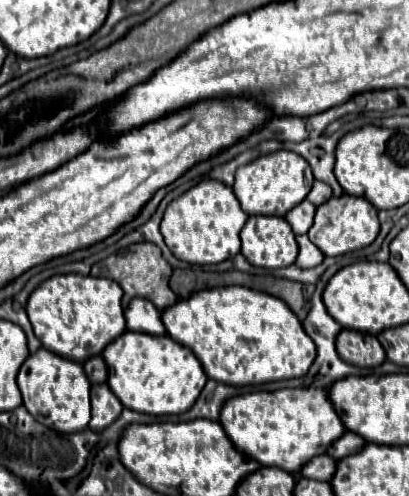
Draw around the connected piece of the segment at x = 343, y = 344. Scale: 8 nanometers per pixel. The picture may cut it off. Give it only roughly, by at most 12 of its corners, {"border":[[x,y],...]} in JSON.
{"border":[[343,329],[337,353],[357,367],[379,367],[375,335]]}

